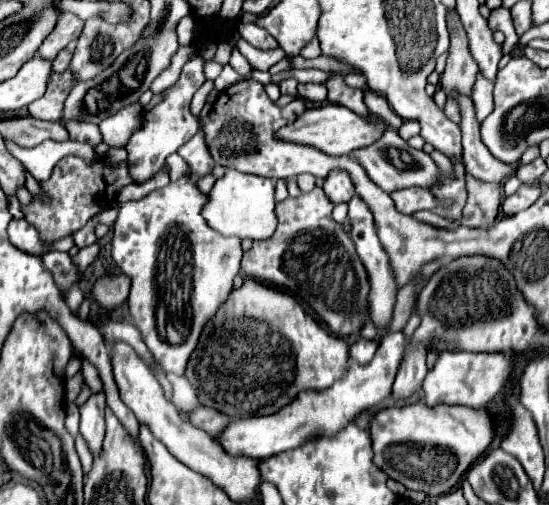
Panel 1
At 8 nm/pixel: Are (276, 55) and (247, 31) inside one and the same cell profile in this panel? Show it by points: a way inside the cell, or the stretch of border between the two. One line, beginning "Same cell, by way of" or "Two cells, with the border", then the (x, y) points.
Two cells, with the border (240, 38), (244, 38), (249, 44), (252, 44), (259, 50), (276, 50), (280, 47)

